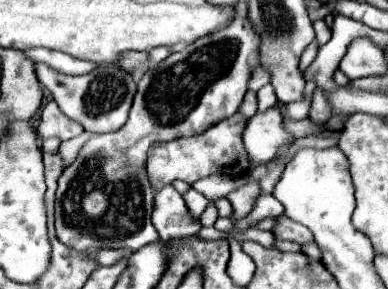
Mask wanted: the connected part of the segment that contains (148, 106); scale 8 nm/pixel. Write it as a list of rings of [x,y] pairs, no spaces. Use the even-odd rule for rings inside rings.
[[[236,17],[228,27],[200,39],[198,43],[190,43],[188,47],[172,53],[170,57],[166,57],[162,63],[158,63],[156,67],[152,67],[138,83],[138,91],[136,91],[136,97],[134,97],[134,105],[130,109],[130,117],[128,121],[124,123],[124,127],[120,127],[118,131],[114,133],[104,133],[104,135],[94,135],[78,153],[76,161],[60,175],[58,179],[58,191],[56,191],[56,237],[60,239],[60,243],[64,243],[66,247],[74,249],[74,251],[98,251],[98,249],[130,249],[130,253],[138,251],[140,247],[148,245],[148,243],[154,243],[156,237],[158,237],[158,231],[154,229],[152,221],[150,221],[150,213],[152,213],[152,201],[154,201],[154,193],[150,183],[148,183],[148,175],[144,171],[144,163],[146,163],[146,151],[148,147],[154,143],[154,141],[172,141],[172,139],[178,139],[178,137],[188,137],[188,135],[196,135],[200,131],[206,131],[208,127],[216,125],[220,119],[226,119],[230,115],[234,115],[244,99],[244,93],[246,93],[246,85],[248,85],[248,79],[250,79],[250,65],[248,65],[248,57],[252,53],[256,53],[260,47],[260,37],[256,35],[256,31],[252,31],[252,25],[246,17]]]

